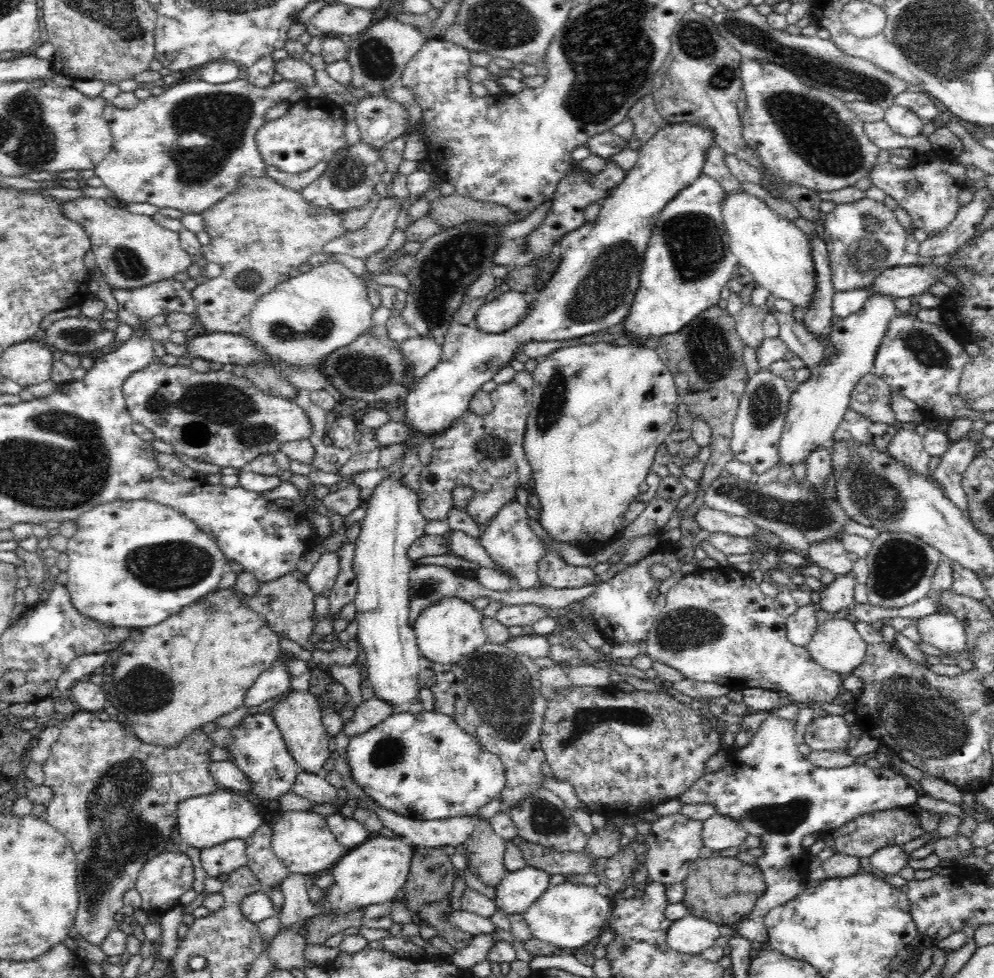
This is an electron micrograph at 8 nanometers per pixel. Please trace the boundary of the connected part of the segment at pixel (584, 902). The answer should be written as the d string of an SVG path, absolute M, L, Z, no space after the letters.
M564 881L562 884L550 885L523 914L534 939L552 944L563 951L566 948L580 949L604 934L612 908L611 896L598 894L592 886Z

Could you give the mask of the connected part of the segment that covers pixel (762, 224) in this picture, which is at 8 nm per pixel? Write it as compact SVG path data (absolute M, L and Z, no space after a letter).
M745 191L738 192L738 194L726 194L721 213L729 236L729 247L738 260L737 264L747 268L753 274L753 280L771 292L771 300L783 298L796 308L808 310L812 296L814 296L814 278L816 276L809 236L797 228L794 222L770 209L766 205L766 201Z

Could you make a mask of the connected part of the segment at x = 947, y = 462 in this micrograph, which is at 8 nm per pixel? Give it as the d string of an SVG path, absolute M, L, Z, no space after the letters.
M972 440L955 442L941 457L935 470L935 480L930 478L938 489L942 489L944 497L963 512L967 512L968 498L961 486L961 479L963 472L976 456L977 446Z

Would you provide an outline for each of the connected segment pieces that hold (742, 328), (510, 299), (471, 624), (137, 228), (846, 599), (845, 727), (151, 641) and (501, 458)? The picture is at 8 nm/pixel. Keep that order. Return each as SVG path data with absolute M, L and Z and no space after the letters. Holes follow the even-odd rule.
M752 302L743 304L738 314L735 316L735 329L741 338L743 346L750 346L758 350L765 337L763 331L764 310L754 306Z
M510 290L483 304L476 314L476 328L484 334L500 334L516 326L527 313L533 299Z
M444 597L433 602L413 622L417 647L422 657L438 663L455 663L487 641L480 610L458 597Z
M82 197L73 201L63 202L61 205L65 216L78 222L88 233L91 242L90 253L95 255L95 263L105 276L111 288L120 290L134 290L167 278L173 278L178 272L184 272L192 264L192 258L182 248L179 233L159 226L150 216L132 214L124 205L105 199Z
M852 572L845 575L836 575L830 584L824 586L819 592L821 609L826 612L839 612L854 602L854 588L856 578Z
M827 714L807 724L803 737L812 751L848 751L848 741L851 738L850 726L842 715Z
M229 587L215 592L208 593L201 601L196 601L187 607L184 607L180 612L173 614L170 618L166 618L164 622L160 622L156 626L142 627L134 629L130 636L124 640L122 645L122 654L118 659L118 664L114 668L113 680L110 685L105 686L107 692L108 705L118 708L118 713L124 714L128 724L130 724L131 732L140 741L150 744L168 747L176 746L182 739L190 734L194 729L202 729L201 726L207 722L215 722L215 720L223 714L232 712L243 704L248 689L251 688L253 682L259 677L261 672L268 670L272 666L276 657L282 651L280 648L281 638L277 635L266 622L264 617L261 617L256 611L252 611L248 605L242 603L242 597L238 595L237 588Z
M517 372L513 380L507 383L500 383L494 390L489 392L493 401L493 410L486 416L478 414L466 414L466 416L456 419L452 428L444 430L442 434L434 437L434 451L430 464L422 466L420 471L420 492L418 492L419 509L427 521L447 520L448 512L452 508L452 492L456 486L472 486L474 488L474 499L468 502L468 513L475 522L482 526L490 524L494 516L510 502L517 499L516 492L523 487L531 489L532 467L528 463L523 445L527 430L527 419L533 395L532 373ZM434 474L436 479L429 480L429 475Z

